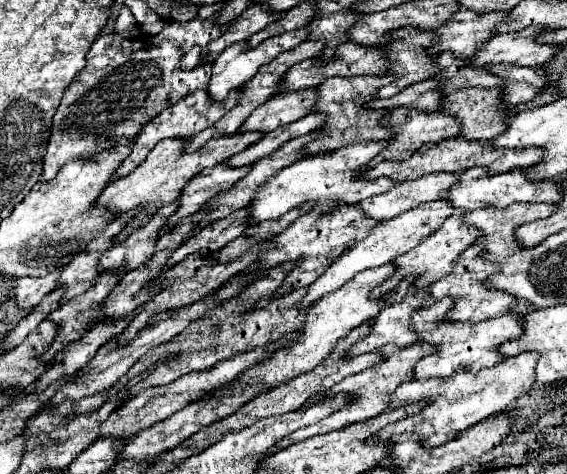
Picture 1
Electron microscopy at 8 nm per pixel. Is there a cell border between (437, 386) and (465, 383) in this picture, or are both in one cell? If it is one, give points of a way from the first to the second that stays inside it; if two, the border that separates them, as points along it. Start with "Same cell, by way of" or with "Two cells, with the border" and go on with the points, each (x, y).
Same cell, by way of (451, 386)

